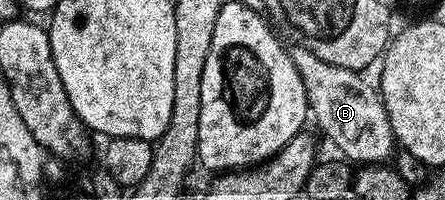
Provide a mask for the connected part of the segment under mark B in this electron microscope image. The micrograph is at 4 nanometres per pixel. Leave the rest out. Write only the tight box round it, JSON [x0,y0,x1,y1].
[289,44,396,164]

